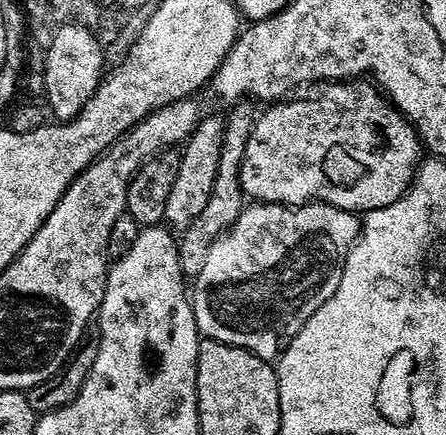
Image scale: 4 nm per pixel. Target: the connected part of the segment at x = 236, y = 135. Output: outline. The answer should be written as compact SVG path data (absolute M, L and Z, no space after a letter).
M244 99L227 110L222 151L218 155L218 175L214 179L210 199L206 207L194 219L194 223L190 223L190 227L183 230L178 237L180 269L184 272L185 278L195 279L198 271L202 271L202 263L206 261L206 251L210 251L212 244L235 223L238 215L246 207L244 189L240 186L240 168L242 155L246 151L246 143L250 139L252 128L256 126L258 109L255 107L257 108L251 100Z

